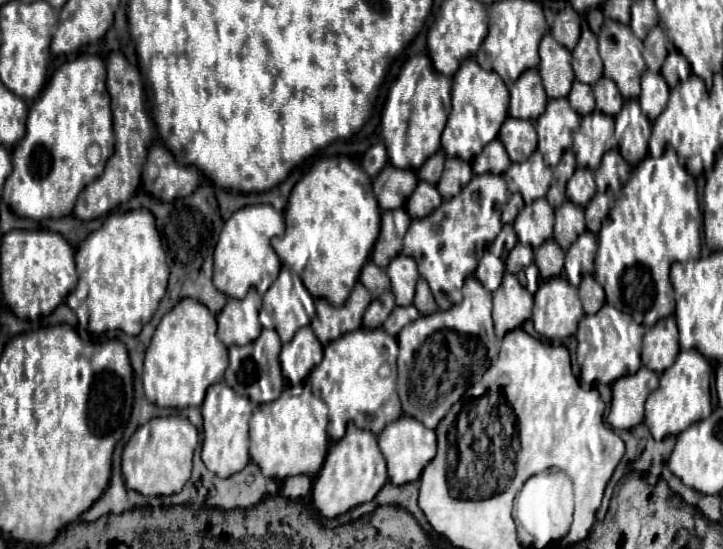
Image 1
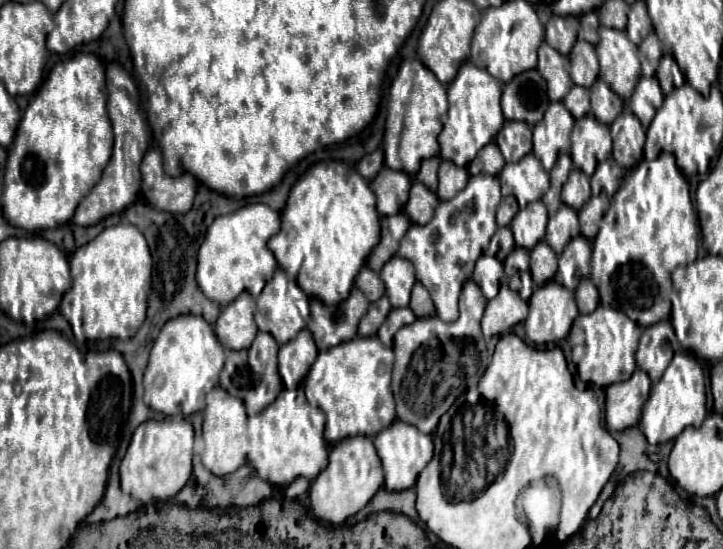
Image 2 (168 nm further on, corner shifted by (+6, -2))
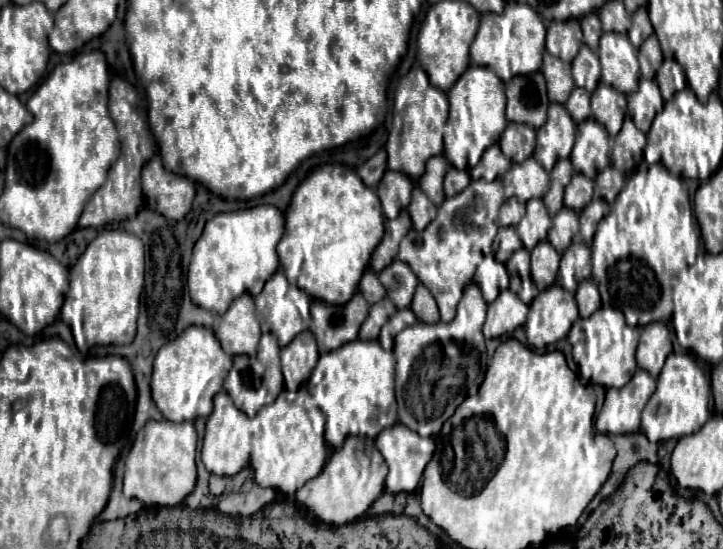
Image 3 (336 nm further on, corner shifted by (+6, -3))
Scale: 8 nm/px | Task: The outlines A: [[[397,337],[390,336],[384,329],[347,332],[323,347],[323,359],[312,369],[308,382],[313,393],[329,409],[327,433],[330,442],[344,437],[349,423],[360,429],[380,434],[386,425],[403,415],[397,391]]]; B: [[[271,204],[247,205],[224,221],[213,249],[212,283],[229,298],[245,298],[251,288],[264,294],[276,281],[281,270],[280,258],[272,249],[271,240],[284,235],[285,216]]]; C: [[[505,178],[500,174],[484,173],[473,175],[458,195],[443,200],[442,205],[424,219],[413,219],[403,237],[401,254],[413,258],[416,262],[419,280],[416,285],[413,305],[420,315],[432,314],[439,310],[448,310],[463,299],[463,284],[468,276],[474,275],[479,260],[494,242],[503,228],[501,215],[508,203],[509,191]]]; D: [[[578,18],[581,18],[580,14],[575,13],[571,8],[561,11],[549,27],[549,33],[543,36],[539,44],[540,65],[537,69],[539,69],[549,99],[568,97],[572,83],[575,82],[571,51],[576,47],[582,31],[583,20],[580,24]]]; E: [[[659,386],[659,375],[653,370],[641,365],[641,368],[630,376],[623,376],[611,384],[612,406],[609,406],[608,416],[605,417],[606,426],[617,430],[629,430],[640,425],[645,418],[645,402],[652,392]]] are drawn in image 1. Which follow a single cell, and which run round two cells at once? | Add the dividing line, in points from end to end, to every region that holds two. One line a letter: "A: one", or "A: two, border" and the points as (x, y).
A: one
B: one
C: two, border (419, 277), (428, 284), (435, 303), (439, 308)
D: two, border (548, 33), (559, 42), (570, 51)
E: one

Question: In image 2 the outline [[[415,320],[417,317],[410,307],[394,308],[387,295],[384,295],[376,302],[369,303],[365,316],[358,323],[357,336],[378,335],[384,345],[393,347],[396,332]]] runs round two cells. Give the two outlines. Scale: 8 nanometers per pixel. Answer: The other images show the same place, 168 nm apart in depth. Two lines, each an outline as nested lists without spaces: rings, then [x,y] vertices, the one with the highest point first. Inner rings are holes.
[[[387,295],[382,296],[376,302],[369,303],[368,310],[360,323],[358,323],[357,336],[369,337],[377,335],[377,330],[384,323],[391,308]]]
[[[410,307],[391,308],[384,323],[377,330],[378,338],[388,347],[393,347],[393,338],[398,330],[403,326],[409,326],[410,323],[417,320],[414,311]]]

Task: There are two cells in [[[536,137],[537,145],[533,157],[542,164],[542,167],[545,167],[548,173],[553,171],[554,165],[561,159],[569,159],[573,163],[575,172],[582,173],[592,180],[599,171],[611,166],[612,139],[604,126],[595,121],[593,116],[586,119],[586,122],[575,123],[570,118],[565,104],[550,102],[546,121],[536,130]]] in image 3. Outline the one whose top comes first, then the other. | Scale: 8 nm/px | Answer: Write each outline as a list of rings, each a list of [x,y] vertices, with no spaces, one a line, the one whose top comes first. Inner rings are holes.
[[[550,102],[545,123],[536,130],[537,145],[533,153],[546,172],[553,171],[558,160],[570,158],[576,131],[577,123],[570,118],[565,104]]]
[[[590,116],[586,122],[577,124],[573,151],[569,158],[573,170],[594,180],[599,171],[611,166],[611,148],[609,133]]]

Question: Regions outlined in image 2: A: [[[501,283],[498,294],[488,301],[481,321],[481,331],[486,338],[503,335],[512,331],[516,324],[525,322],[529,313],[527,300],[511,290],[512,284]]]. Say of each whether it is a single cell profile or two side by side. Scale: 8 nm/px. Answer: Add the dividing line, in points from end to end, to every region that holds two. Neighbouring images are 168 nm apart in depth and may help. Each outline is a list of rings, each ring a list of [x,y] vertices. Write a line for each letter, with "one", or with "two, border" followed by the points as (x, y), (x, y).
A: one

